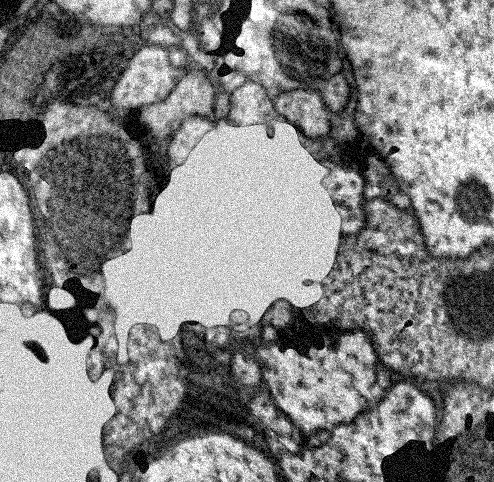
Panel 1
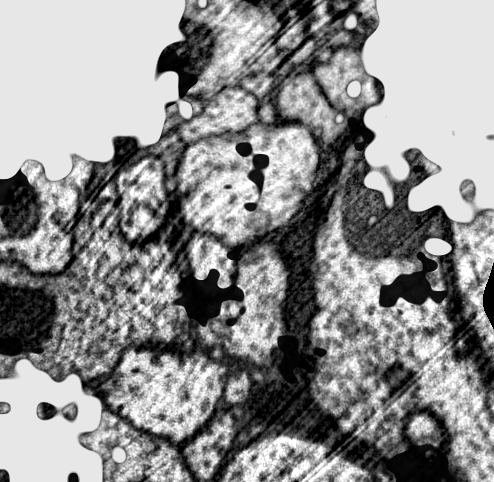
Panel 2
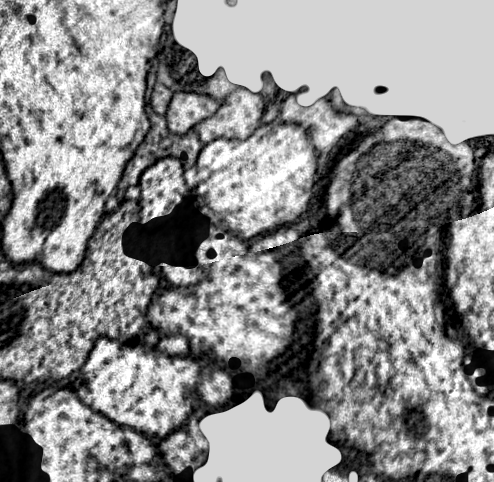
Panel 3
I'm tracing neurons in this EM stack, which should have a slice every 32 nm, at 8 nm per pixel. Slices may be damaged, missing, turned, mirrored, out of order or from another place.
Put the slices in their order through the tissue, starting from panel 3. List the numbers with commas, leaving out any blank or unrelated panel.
3, 1, 2

